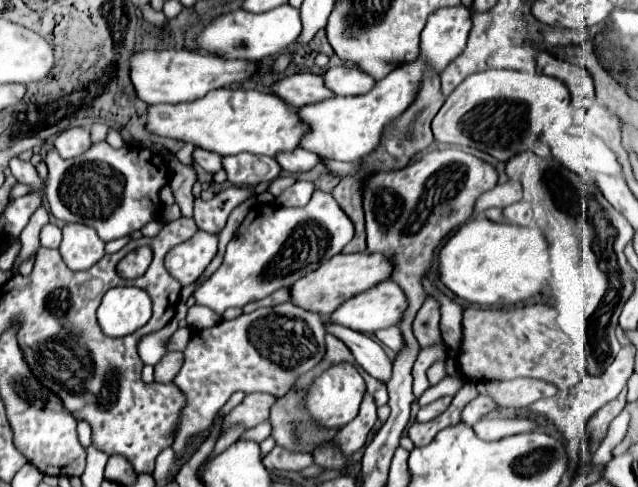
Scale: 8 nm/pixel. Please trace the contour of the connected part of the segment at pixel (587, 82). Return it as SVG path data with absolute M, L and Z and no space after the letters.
M541 52L537 56L537 72L555 76L567 84L571 90L571 102L573 108L589 108L595 102L595 86L593 76L579 64L571 64L565 60L557 60L547 52Z

